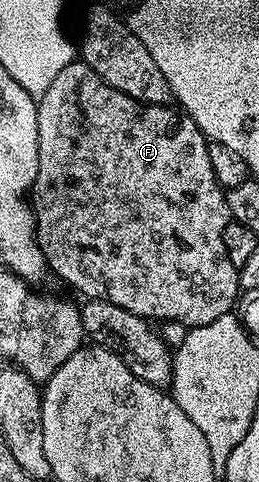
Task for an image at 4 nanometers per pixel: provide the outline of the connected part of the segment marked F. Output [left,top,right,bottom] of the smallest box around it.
[30,61,242,328]

